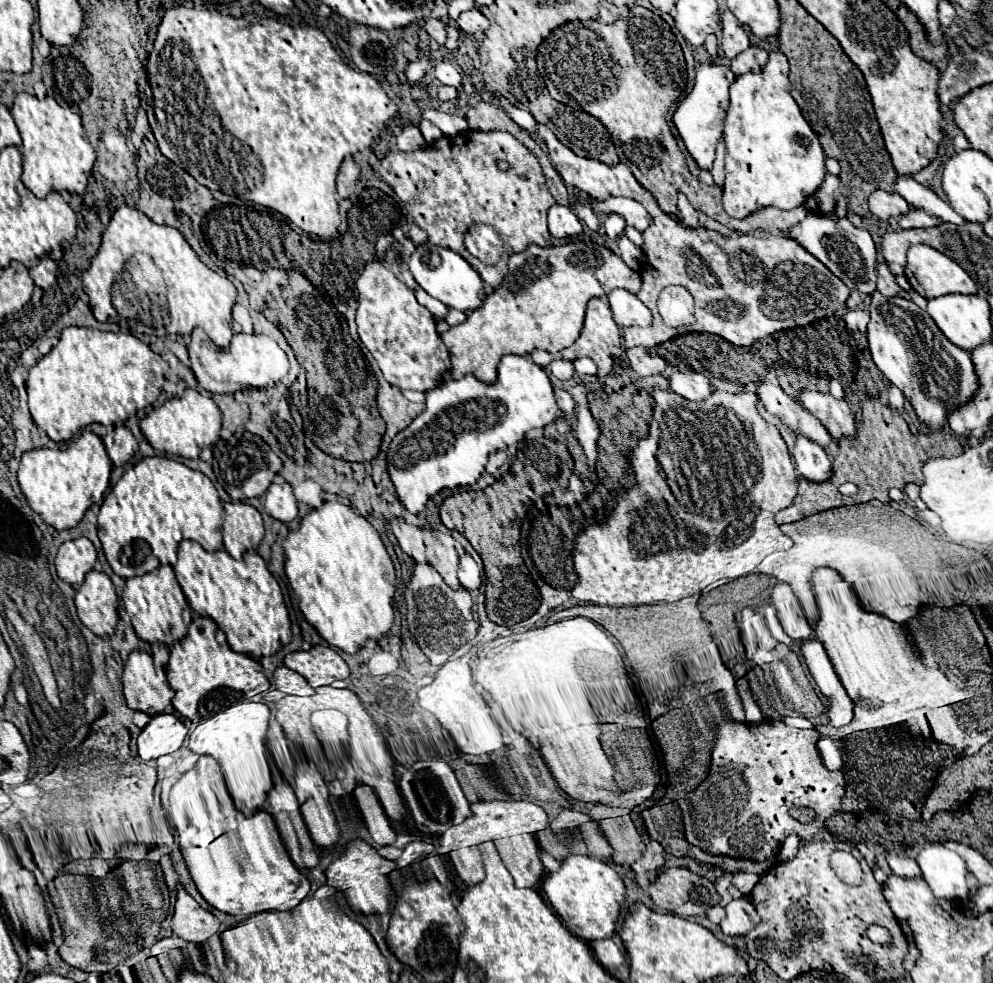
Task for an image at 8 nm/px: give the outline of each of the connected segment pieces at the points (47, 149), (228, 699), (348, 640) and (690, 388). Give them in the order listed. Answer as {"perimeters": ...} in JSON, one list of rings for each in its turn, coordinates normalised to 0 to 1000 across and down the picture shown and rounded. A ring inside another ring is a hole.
{"perimeters":[[[[25,94],[15,98],[11,116],[23,140],[21,185],[25,187],[25,191],[29,191],[37,201],[45,201],[51,193],[84,197],[92,171],[96,167],[96,155],[82,128],[80,116],[74,116],[69,110],[59,108],[53,100],[39,102]]],[[[196,629],[188,647],[174,655],[168,675],[168,694],[176,702],[174,720],[192,734],[200,734],[204,708],[206,722],[212,720],[215,724],[223,724],[227,718],[247,714],[273,698],[265,686],[265,678],[247,665],[235,663],[227,651],[227,645],[212,629]],[[208,712],[215,712],[215,718]]],[[[325,511],[323,517],[313,519],[301,539],[293,541],[285,551],[287,584],[299,606],[307,631],[321,643],[321,647],[349,663],[358,665],[370,651],[384,651],[396,635],[396,604],[398,604],[398,578],[384,551],[382,541],[366,527],[353,521],[351,515],[341,511]]],[[[678,378],[676,385],[674,385],[674,391],[676,391],[676,397],[684,403],[688,403],[690,407],[696,407],[696,409],[710,409],[718,395],[714,391],[714,385],[710,380],[704,380],[704,378]]]]}

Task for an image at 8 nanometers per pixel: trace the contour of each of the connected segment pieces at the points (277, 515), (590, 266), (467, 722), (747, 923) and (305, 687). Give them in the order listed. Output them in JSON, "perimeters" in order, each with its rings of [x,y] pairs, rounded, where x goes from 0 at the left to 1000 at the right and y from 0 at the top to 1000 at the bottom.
{"perimeters":[[[[273,492],[267,503],[267,521],[281,531],[299,527],[299,509],[291,492]]],[[[575,246],[567,250],[533,250],[529,256],[517,258],[513,262],[513,279],[507,283],[507,287],[492,299],[484,313],[470,319],[470,326],[462,332],[456,332],[448,340],[444,340],[446,350],[452,356],[454,364],[454,376],[448,385],[466,385],[470,378],[482,385],[482,389],[498,391],[501,385],[501,370],[509,360],[535,360],[539,354],[551,356],[551,358],[563,358],[571,352],[575,352],[587,332],[589,323],[589,311],[593,303],[607,301],[617,293],[629,293],[637,299],[646,295],[646,283],[641,277],[637,277],[621,258],[617,258],[609,250],[591,248],[591,246]]],[[[460,662],[450,669],[450,675],[446,675],[438,688],[438,692],[432,698],[426,698],[422,702],[422,718],[438,726],[438,730],[444,734],[448,743],[452,743],[458,757],[468,767],[501,767],[509,769],[511,761],[507,757],[505,745],[498,739],[490,716],[486,708],[476,698],[476,688],[472,680],[472,667],[460,669]]],[[[750,914],[738,916],[730,922],[730,936],[726,936],[726,946],[730,952],[750,952],[764,940],[764,930],[758,920]]],[[[287,678],[277,682],[275,696],[285,706],[295,706],[295,708],[313,708],[313,706],[317,706],[317,702],[309,696],[309,692],[303,686],[299,686],[299,684],[295,684]]]]}

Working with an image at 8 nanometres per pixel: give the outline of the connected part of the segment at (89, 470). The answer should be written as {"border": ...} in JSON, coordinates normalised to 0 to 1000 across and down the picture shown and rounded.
{"border":[[[82,439],[82,444],[72,450],[65,458],[31,458],[21,464],[19,472],[19,494],[31,515],[45,533],[53,535],[55,539],[69,539],[76,537],[88,517],[100,511],[110,496],[110,482],[112,482],[112,468],[106,460],[106,454],[100,444],[94,439]]]}

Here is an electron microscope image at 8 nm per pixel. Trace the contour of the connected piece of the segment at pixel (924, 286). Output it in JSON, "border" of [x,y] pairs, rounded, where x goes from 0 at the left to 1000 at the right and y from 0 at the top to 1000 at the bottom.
{"border":[[[923,248],[913,256],[911,281],[921,297],[938,305],[950,299],[982,299],[984,291],[978,281],[946,254]]]}

